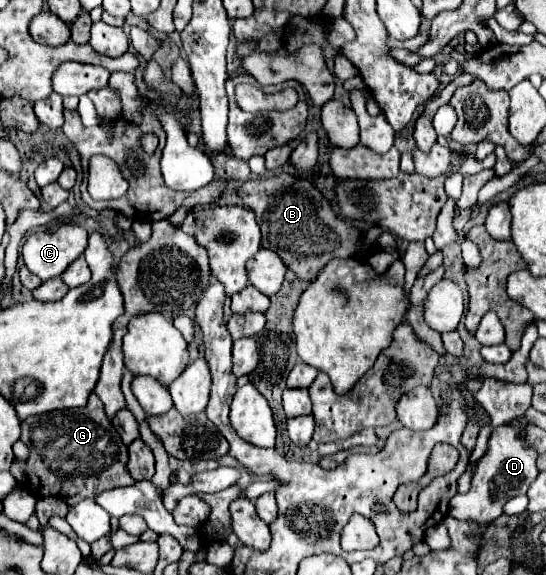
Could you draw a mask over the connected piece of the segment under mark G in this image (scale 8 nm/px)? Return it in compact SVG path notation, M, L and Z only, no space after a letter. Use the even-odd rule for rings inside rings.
M95 394L89 396L85 408L29 416L21 422L21 442L25 442L31 450L31 456L27 460L27 490L37 498L55 496L73 506L79 500L93 498L103 490L131 486L135 482L127 470L127 446L117 438L115 428L103 410L103 402Z

